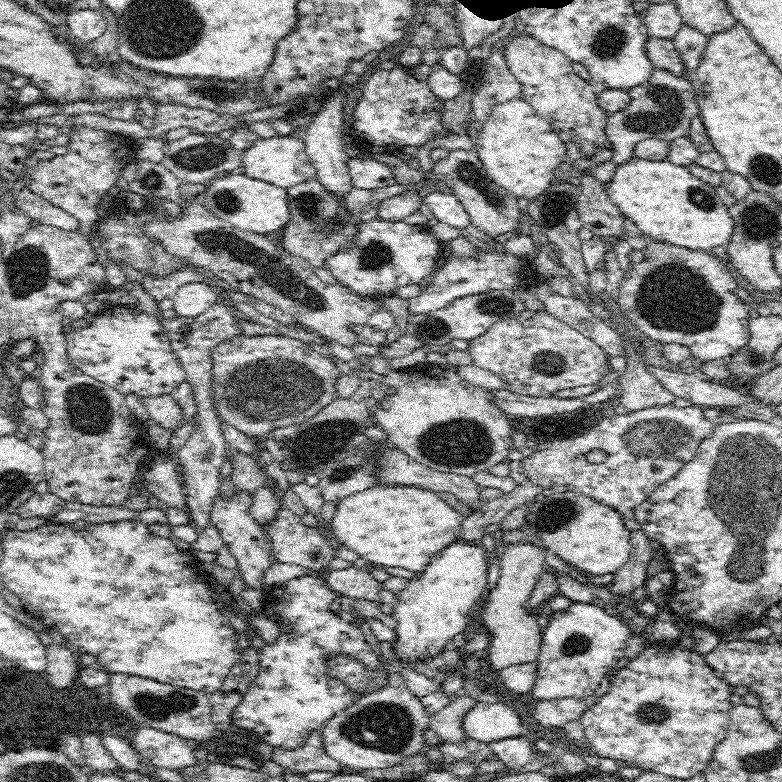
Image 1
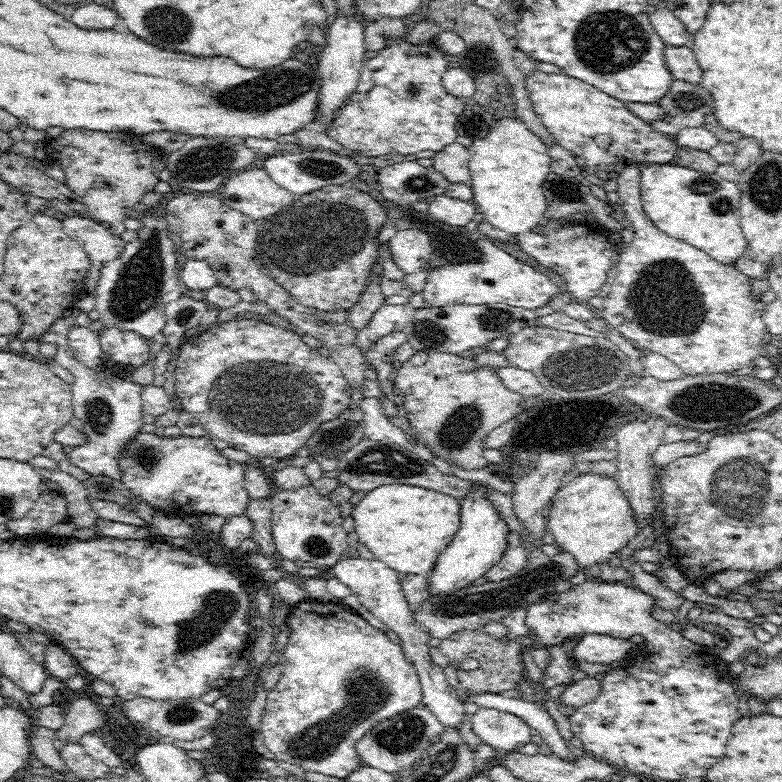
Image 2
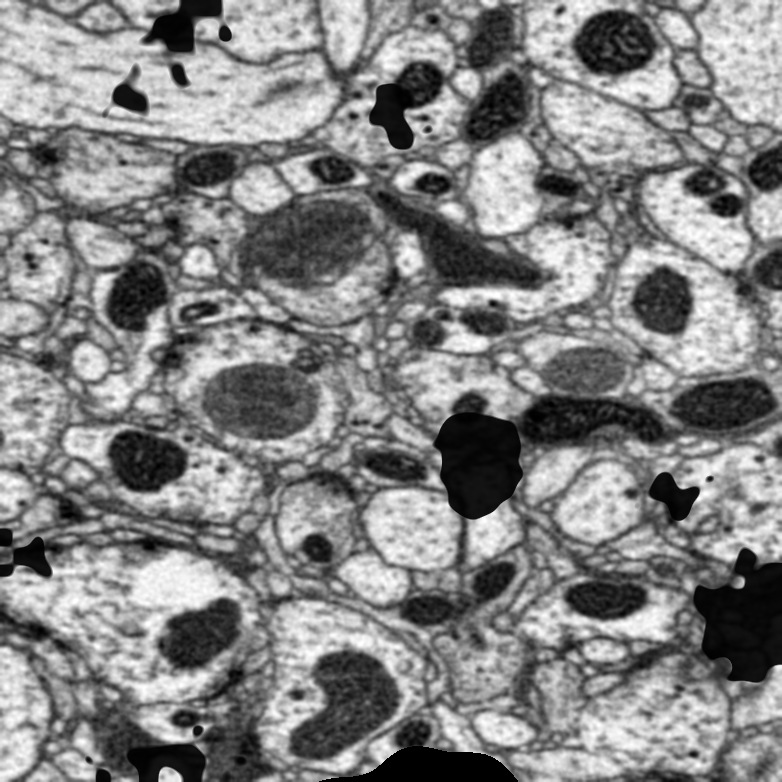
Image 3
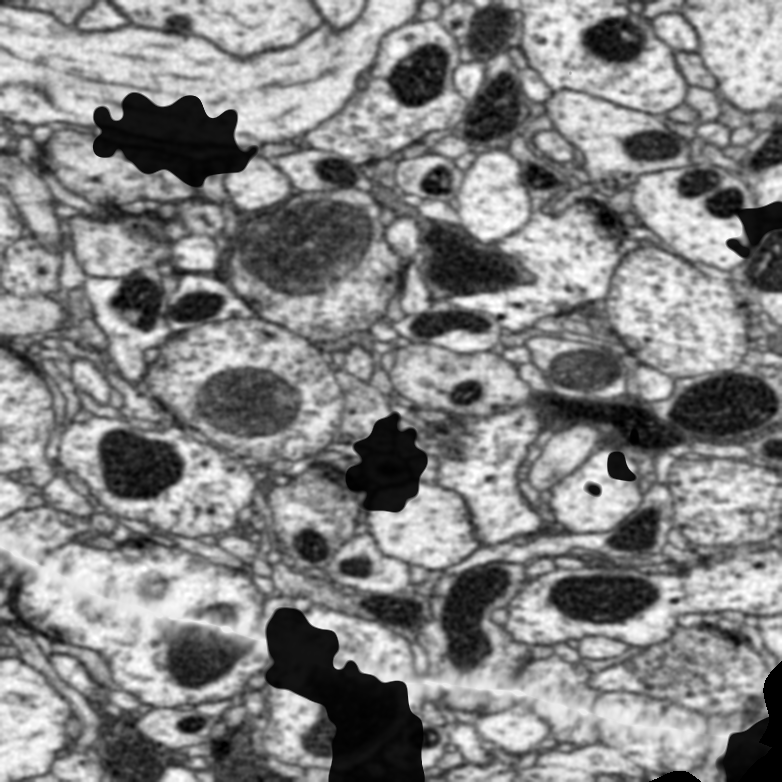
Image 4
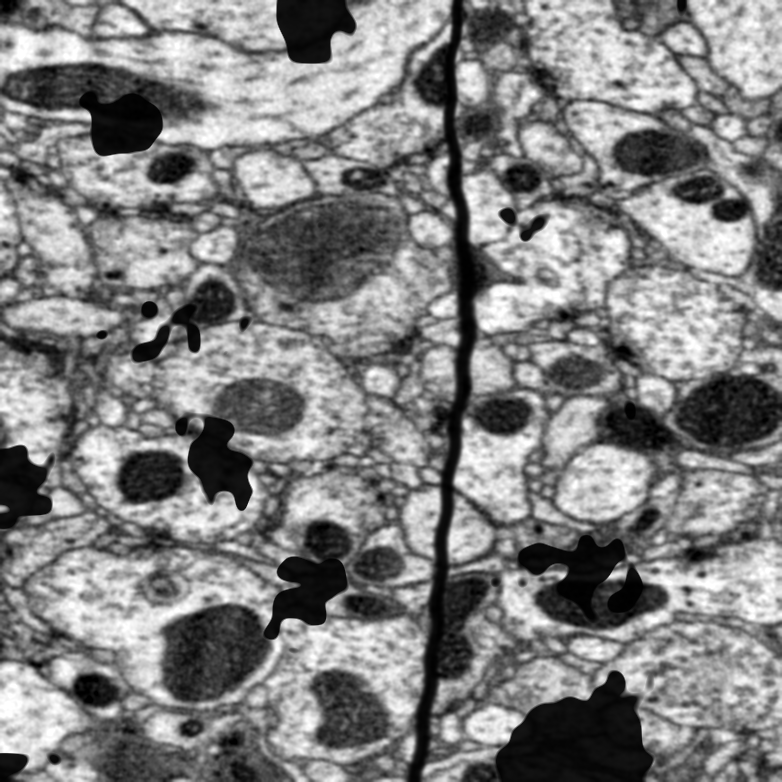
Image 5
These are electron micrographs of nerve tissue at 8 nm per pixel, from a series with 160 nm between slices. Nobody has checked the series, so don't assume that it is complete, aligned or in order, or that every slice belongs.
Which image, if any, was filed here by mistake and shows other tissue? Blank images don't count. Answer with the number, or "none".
none

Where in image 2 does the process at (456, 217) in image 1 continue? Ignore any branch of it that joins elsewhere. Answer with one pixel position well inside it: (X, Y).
(446, 210)

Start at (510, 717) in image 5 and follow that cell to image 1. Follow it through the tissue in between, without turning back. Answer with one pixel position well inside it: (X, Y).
(490, 722)

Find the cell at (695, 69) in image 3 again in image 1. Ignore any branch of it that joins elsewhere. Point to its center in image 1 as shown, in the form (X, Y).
(662, 53)

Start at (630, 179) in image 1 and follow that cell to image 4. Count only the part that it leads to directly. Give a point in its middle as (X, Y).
(705, 214)

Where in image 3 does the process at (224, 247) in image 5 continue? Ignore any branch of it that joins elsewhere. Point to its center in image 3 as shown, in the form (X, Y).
(198, 262)

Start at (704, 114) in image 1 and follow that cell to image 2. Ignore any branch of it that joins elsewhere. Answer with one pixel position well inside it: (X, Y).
(769, 59)

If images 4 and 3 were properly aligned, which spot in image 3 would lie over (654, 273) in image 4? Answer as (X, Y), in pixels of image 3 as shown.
(660, 275)

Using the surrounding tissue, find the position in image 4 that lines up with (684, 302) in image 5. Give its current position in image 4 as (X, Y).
(686, 300)

